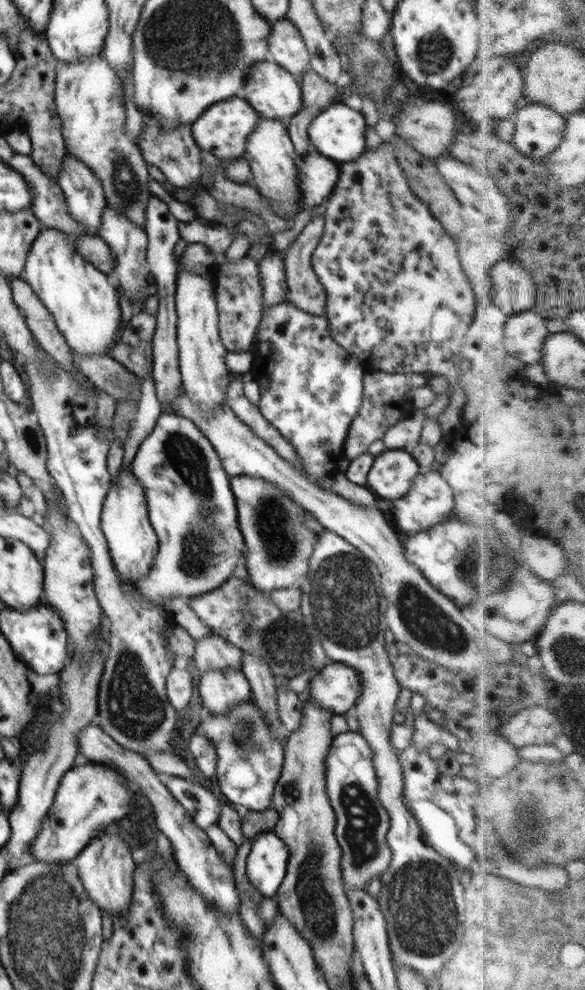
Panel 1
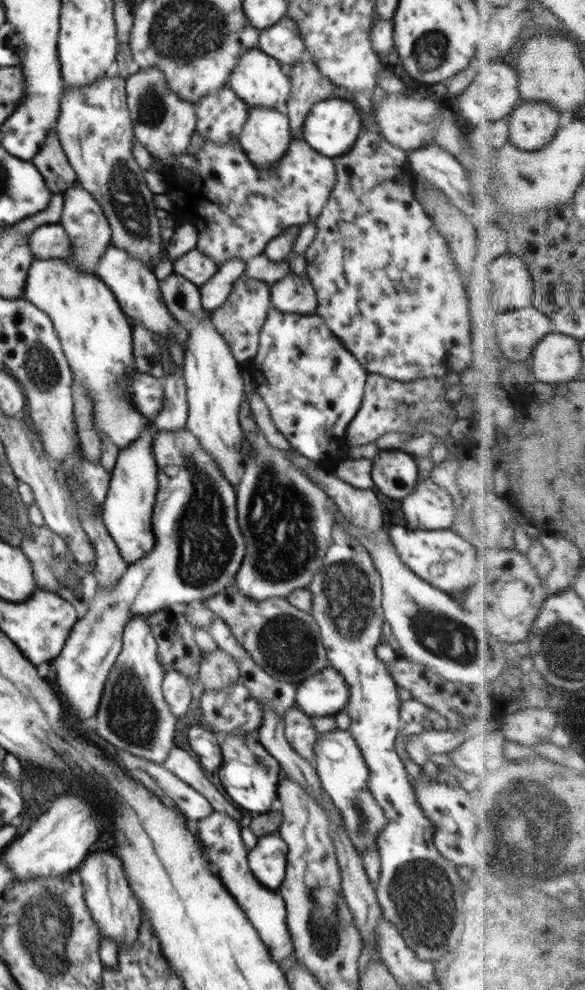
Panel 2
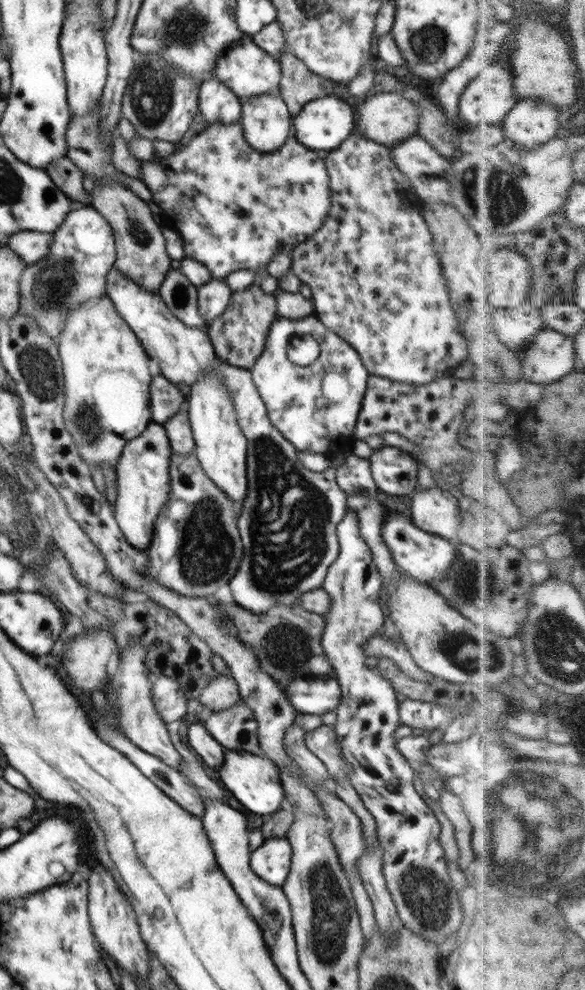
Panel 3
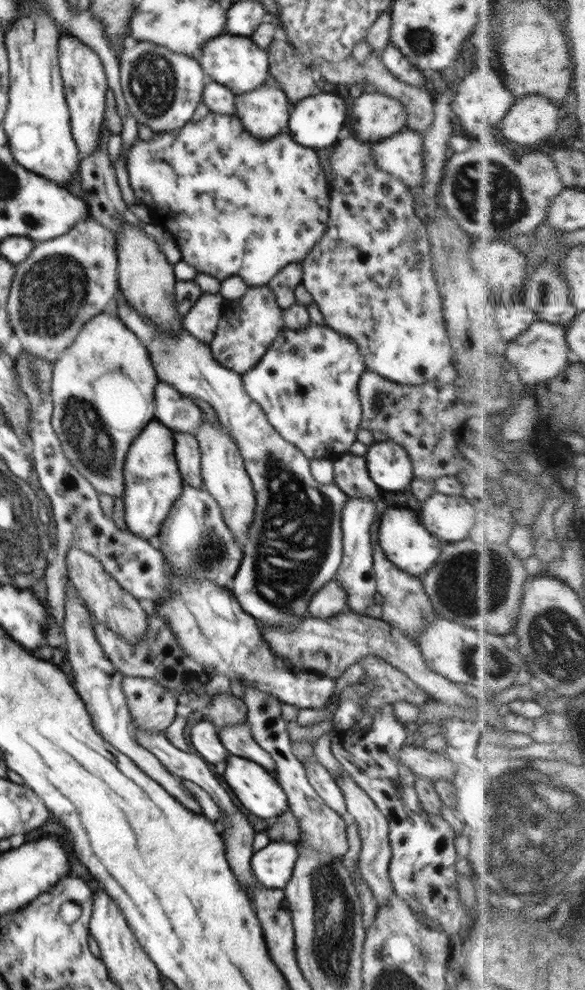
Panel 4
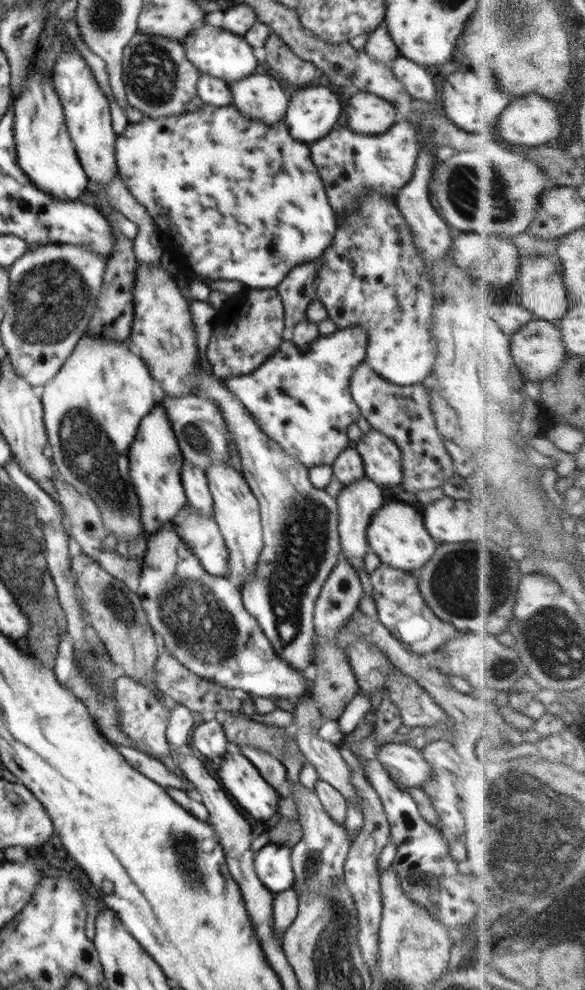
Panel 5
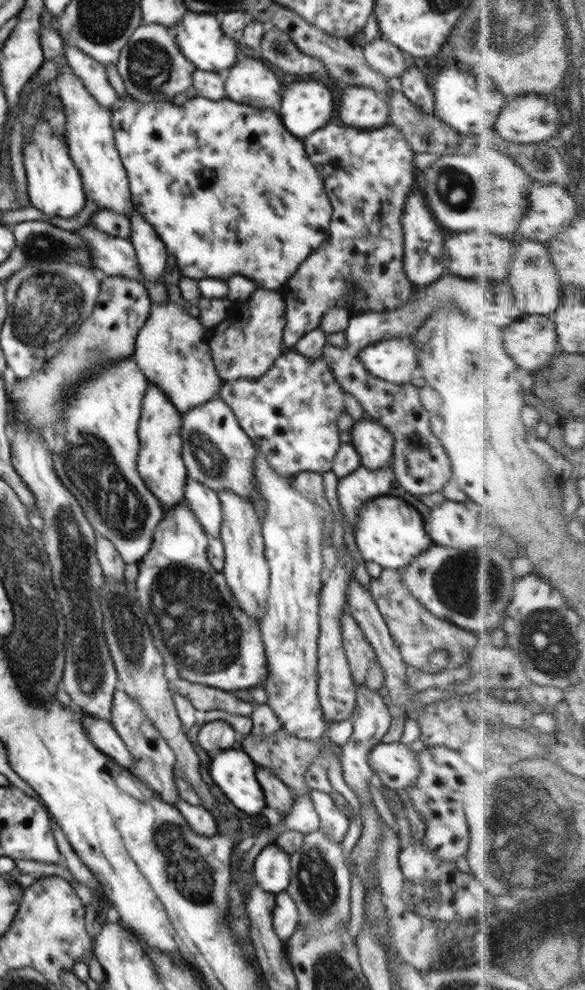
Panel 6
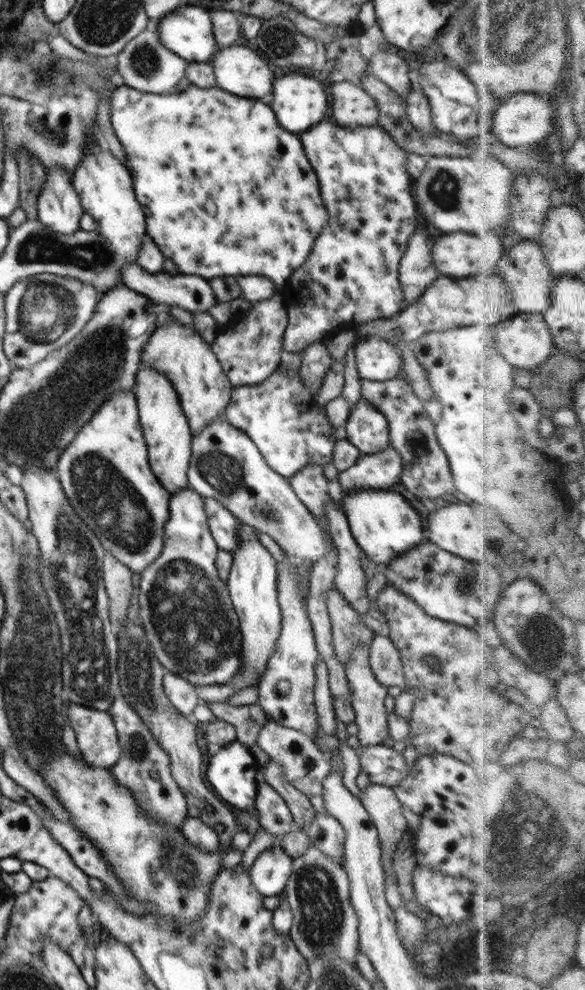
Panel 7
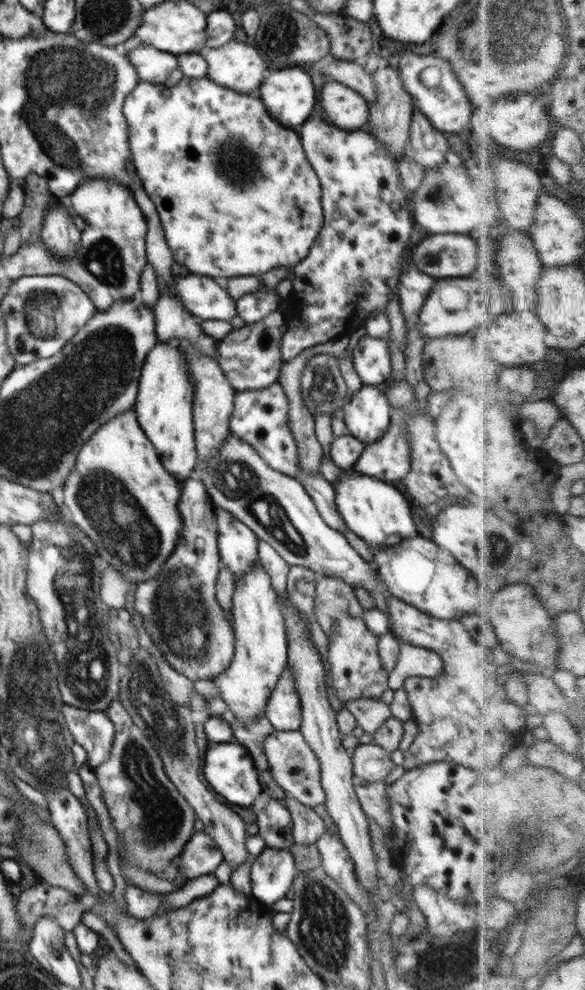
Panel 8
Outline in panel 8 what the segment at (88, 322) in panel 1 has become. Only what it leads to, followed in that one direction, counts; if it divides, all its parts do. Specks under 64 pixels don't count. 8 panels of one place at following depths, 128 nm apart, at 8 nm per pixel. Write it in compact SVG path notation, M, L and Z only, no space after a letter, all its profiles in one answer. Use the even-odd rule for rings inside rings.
M134 408L110 417L110 421L98 427L94 435L83 443L76 456L76 464L63 483L63 489L64 504L70 511L72 522L92 539L106 564L124 575L128 582L139 584L158 574L166 559L172 555L176 543L180 542L182 520L178 502L181 484L162 467L154 445L138 424Z

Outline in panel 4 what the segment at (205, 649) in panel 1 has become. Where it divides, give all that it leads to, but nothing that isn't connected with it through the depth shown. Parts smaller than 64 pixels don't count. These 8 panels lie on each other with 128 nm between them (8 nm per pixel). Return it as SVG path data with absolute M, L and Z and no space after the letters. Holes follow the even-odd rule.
M216 693L208 703L209 720L218 728L246 721L247 706L245 702L232 693Z

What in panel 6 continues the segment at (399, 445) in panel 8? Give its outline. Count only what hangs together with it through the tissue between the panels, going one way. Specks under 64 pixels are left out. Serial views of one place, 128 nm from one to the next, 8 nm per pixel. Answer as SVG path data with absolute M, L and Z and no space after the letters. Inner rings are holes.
M361 466L352 475L344 476L339 480L338 503L344 510L350 530L354 529L358 523L362 504L387 495L393 483L391 466L378 471L368 471Z

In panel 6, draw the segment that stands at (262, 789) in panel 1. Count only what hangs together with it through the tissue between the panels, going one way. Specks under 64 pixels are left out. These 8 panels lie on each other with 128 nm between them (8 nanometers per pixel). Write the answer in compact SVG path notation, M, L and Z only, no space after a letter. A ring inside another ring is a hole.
M241 748L220 751L211 759L210 776L236 808L252 816L262 816L266 797L256 778L257 765Z

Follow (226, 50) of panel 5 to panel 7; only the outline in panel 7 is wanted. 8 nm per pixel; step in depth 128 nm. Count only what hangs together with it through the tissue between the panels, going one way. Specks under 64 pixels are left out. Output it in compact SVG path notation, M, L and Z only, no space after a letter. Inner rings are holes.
M184 6L158 20L160 41L174 54L191 62L212 62L222 50L216 41L210 12Z

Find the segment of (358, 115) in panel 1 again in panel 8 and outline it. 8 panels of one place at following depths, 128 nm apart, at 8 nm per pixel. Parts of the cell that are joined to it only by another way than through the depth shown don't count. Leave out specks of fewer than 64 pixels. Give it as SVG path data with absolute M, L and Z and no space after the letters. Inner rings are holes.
M288 68L288 70L278 70L269 73L262 86L258 88L257 95L266 105L269 116L280 122L282 126L299 128L310 119L312 110L316 106L316 91L318 84L314 84L314 78L310 78L304 70L300 68Z

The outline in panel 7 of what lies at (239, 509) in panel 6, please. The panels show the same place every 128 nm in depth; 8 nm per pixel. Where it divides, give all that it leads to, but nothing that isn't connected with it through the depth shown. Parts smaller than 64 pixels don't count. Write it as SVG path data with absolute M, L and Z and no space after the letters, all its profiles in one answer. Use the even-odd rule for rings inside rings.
M239 524L239 530L237 530L238 547L232 554L232 568L226 582L232 605L238 615L238 621L240 621L240 631L242 631L242 659L244 659L244 664L242 664L240 674L236 674L229 683L234 687L234 693L246 687L258 686L262 673L268 667L268 659L276 649L276 639L280 638L280 631L282 631L282 612L277 602L278 564L270 555L270 552L260 543L257 534L252 526Z

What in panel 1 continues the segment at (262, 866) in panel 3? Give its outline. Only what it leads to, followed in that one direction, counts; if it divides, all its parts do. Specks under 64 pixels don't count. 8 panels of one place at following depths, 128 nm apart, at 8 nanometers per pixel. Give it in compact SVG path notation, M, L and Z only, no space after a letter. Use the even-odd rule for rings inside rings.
M273 831L252 838L246 857L246 876L252 886L265 897L275 897L286 876L289 850Z

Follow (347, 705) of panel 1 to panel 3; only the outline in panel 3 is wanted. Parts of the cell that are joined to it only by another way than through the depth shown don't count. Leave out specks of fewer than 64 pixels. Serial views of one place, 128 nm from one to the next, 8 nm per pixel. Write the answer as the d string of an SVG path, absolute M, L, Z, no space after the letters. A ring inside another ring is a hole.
M332 675L288 680L282 691L295 710L302 714L322 715L330 712L338 706L341 698L340 685Z

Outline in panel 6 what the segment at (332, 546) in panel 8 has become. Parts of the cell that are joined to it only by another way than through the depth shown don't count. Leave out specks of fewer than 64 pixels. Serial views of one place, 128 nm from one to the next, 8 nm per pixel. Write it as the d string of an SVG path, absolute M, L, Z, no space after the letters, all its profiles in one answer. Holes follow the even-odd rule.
M216 395L216 397L206 401L206 403L202 403L182 413L180 432L182 436L182 457L187 477L208 486L215 492L221 492L222 489L232 489L235 494L245 498L247 502L251 502L254 505L254 510L256 510L259 517L264 517L266 503L261 498L257 485L254 483L253 459L256 445L242 430L242 427L238 424L238 419L234 416L232 409L226 404L226 401L223 401L222 397Z

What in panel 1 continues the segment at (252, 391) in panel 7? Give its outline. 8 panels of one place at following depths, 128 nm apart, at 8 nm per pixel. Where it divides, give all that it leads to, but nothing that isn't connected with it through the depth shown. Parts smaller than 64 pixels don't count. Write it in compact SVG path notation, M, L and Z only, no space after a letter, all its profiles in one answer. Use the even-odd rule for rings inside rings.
M284 301L278 306L270 306L263 310L262 320L259 324L258 340L255 340L252 347L253 363L249 370L254 378L254 382L257 382L260 390L260 401L258 407L264 418L286 439L290 447L297 454L297 460L301 463L303 470L308 475L316 479L322 479L323 477L334 478L338 474L344 474L339 471L339 463L345 457L345 440L348 436L348 430L354 417L360 412L360 406L362 406L362 400L364 400L363 391L363 378L366 373L366 368L363 366L356 357L353 357L342 345L339 345L331 336L330 329L328 328L328 319L322 316L316 316L309 312L303 311L300 307L296 307L294 303Z

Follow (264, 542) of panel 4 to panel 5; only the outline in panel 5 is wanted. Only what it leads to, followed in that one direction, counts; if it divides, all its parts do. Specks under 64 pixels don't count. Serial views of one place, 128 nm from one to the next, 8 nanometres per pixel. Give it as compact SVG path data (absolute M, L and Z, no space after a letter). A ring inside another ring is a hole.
M201 360L198 365L198 385L192 391L192 395L208 398L216 402L216 406L220 408L226 428L232 436L240 472L256 496L260 510L262 510L264 547L260 551L254 577L248 579L245 586L241 586L243 606L258 621L258 625L268 637L276 655L288 661L290 667L294 667L296 671L306 676L305 670L309 664L313 663L310 653L312 653L312 637L315 634L314 606L325 580L338 562L338 554L341 550L337 528L339 524L337 500L327 494L324 489L315 488L310 483L309 469L287 454L280 444L274 442L260 429L256 419L252 419L252 413L226 387L226 379L211 372L210 365L206 361Z

